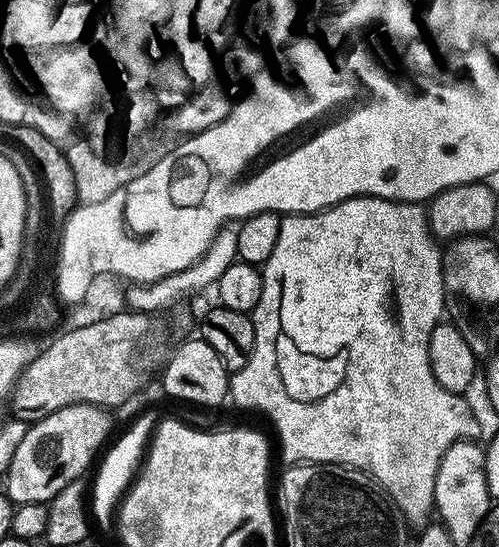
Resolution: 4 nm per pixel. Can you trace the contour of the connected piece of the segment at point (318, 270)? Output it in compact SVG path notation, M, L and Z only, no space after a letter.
M359 195L324 211L315 211L313 215L283 216L274 253L270 253L270 257L262 265L262 297L256 310L251 312L254 325L252 355L242 370L231 372L228 380L231 402L236 402L248 411L261 411L276 426L285 464L339 463L341 467L355 467L358 471L365 471L384 488L405 524L409 528L416 527L415 529L427 527L433 518L434 477L446 449L450 449L450 445L454 445L459 439L476 439L480 431L480 423L476 420L471 405L467 403L467 398L442 389L430 369L430 333L434 333L436 324L441 322L446 311L444 260L441 248L436 246L437 240L428 228L427 210L418 203L399 203L393 199Z

